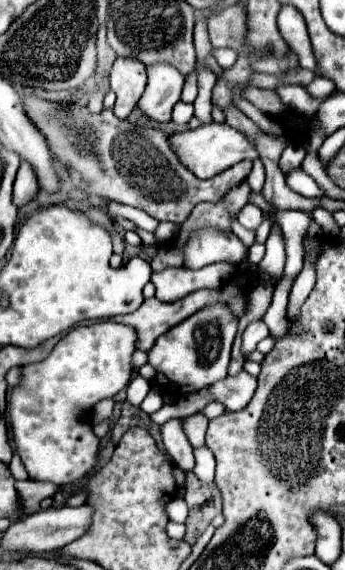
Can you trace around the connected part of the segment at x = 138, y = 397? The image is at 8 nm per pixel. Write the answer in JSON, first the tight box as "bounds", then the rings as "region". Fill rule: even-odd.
{"bounds":[128,376,150,406],"region":[[[136,376],[130,384],[128,384],[128,402],[132,404],[132,406],[140,406],[142,404],[142,400],[146,398],[146,394],[150,392],[150,382],[146,380],[146,378],[142,378],[142,376]]]}

